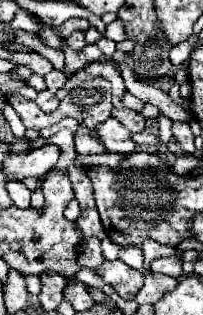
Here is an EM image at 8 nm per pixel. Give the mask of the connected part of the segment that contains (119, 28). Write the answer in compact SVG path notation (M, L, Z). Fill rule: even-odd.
M116 20L116 22L108 24L108 26L106 26L106 36L112 36L112 40L114 40L114 42L124 40L126 36L124 36L124 26L122 26L122 22L120 22L120 20Z

